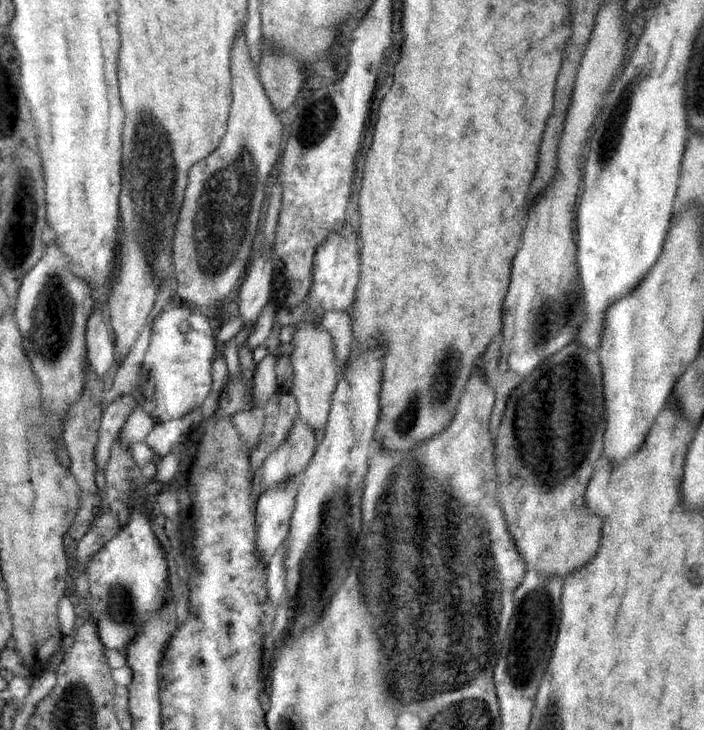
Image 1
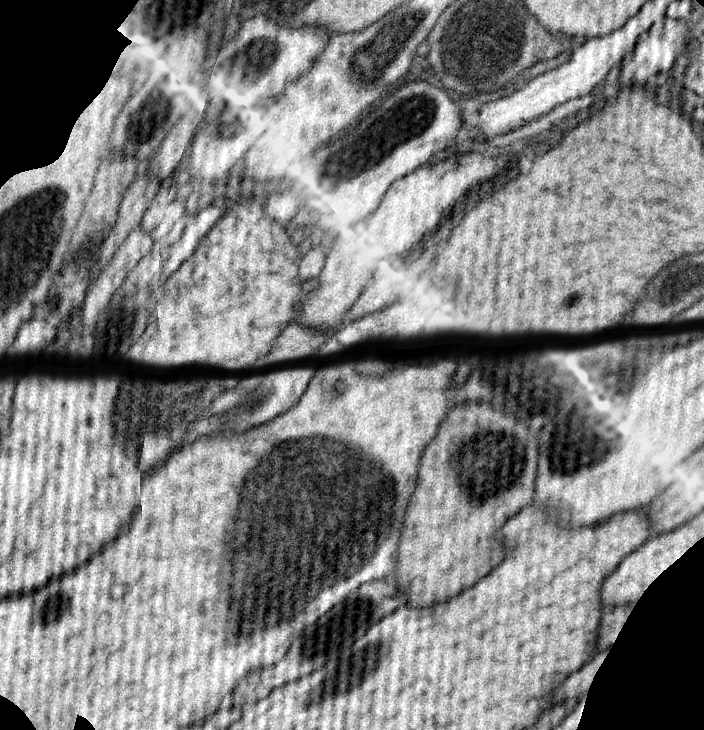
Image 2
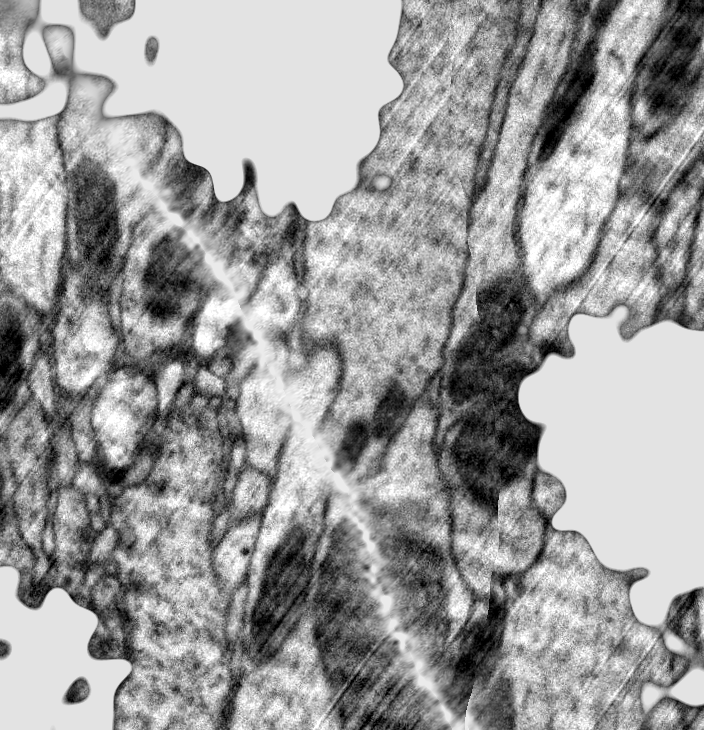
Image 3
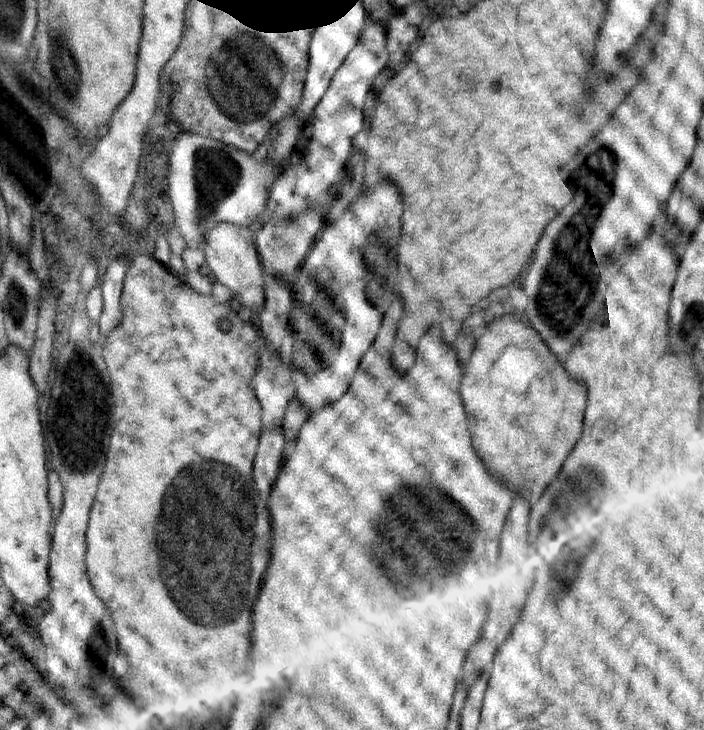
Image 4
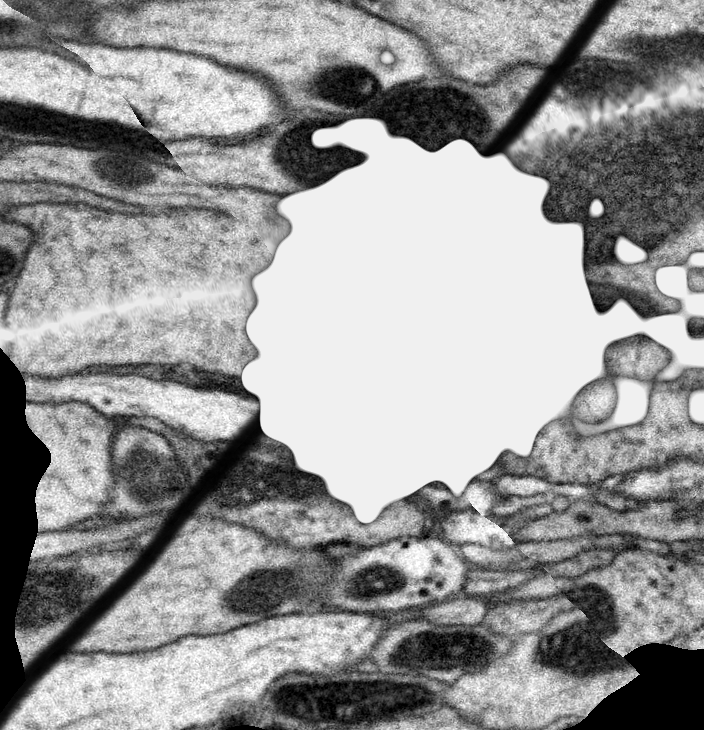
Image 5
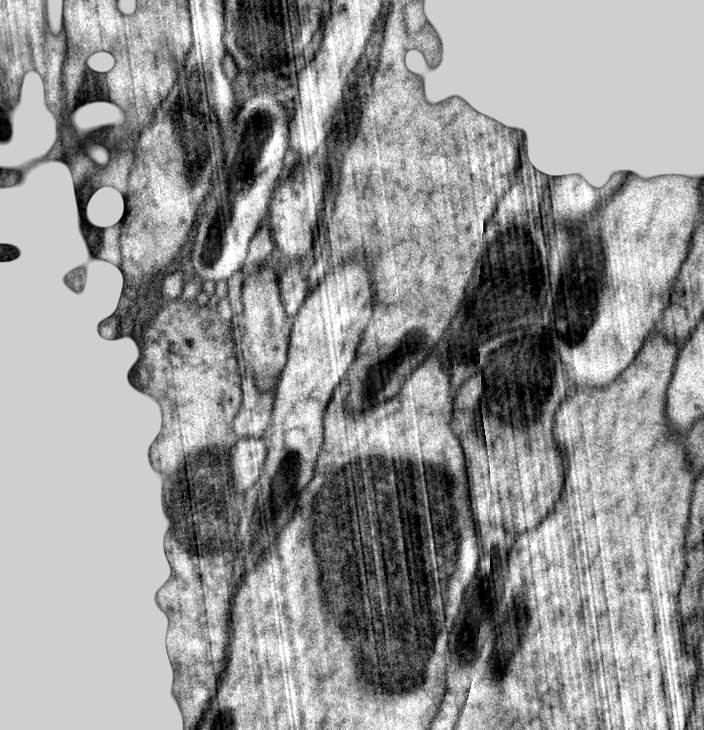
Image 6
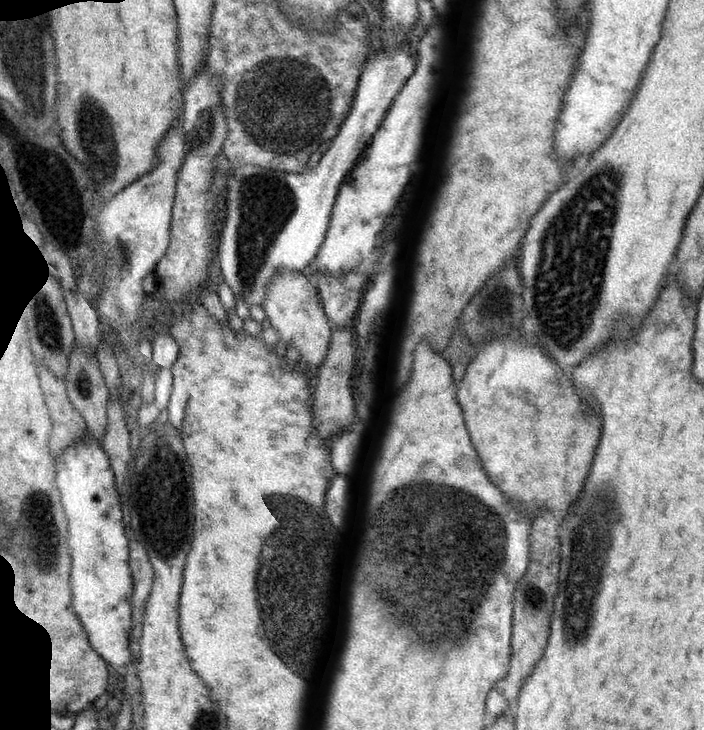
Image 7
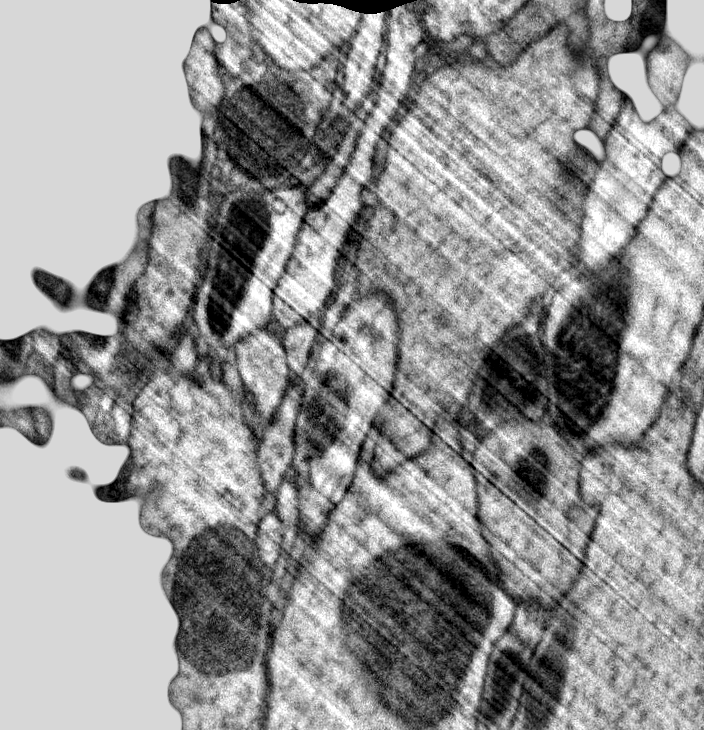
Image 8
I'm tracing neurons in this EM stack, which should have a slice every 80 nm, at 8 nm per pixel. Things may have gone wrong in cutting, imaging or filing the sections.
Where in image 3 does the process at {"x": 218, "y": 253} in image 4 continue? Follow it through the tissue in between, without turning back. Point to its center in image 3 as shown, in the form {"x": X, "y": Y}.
{"x": 267, "y": 406}

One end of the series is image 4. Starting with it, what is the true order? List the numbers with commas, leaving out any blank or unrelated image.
4, 7, 8, 2, 6, 5, 3, 1

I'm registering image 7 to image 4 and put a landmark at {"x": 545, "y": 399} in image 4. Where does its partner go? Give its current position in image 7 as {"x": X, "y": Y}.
{"x": 553, "y": 394}

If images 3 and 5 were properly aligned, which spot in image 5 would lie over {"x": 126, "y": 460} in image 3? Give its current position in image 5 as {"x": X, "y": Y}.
{"x": 504, "y": 478}

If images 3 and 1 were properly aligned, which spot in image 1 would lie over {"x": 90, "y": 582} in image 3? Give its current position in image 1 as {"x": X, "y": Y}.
{"x": 139, "y": 518}

